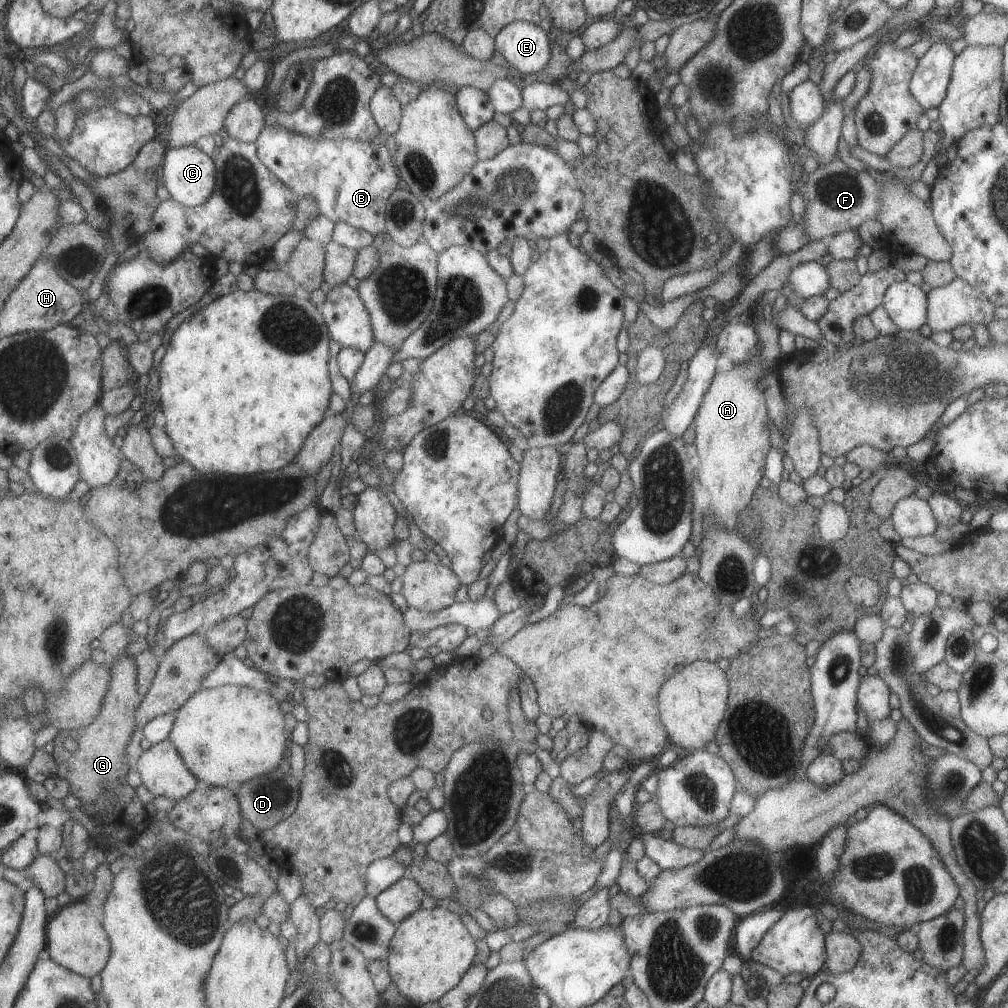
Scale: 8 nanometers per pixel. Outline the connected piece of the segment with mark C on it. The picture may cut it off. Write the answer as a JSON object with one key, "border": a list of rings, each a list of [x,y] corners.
{"border":[[[195,145],[167,148],[161,169],[171,199],[186,207],[203,204],[213,192],[214,162]]]}

